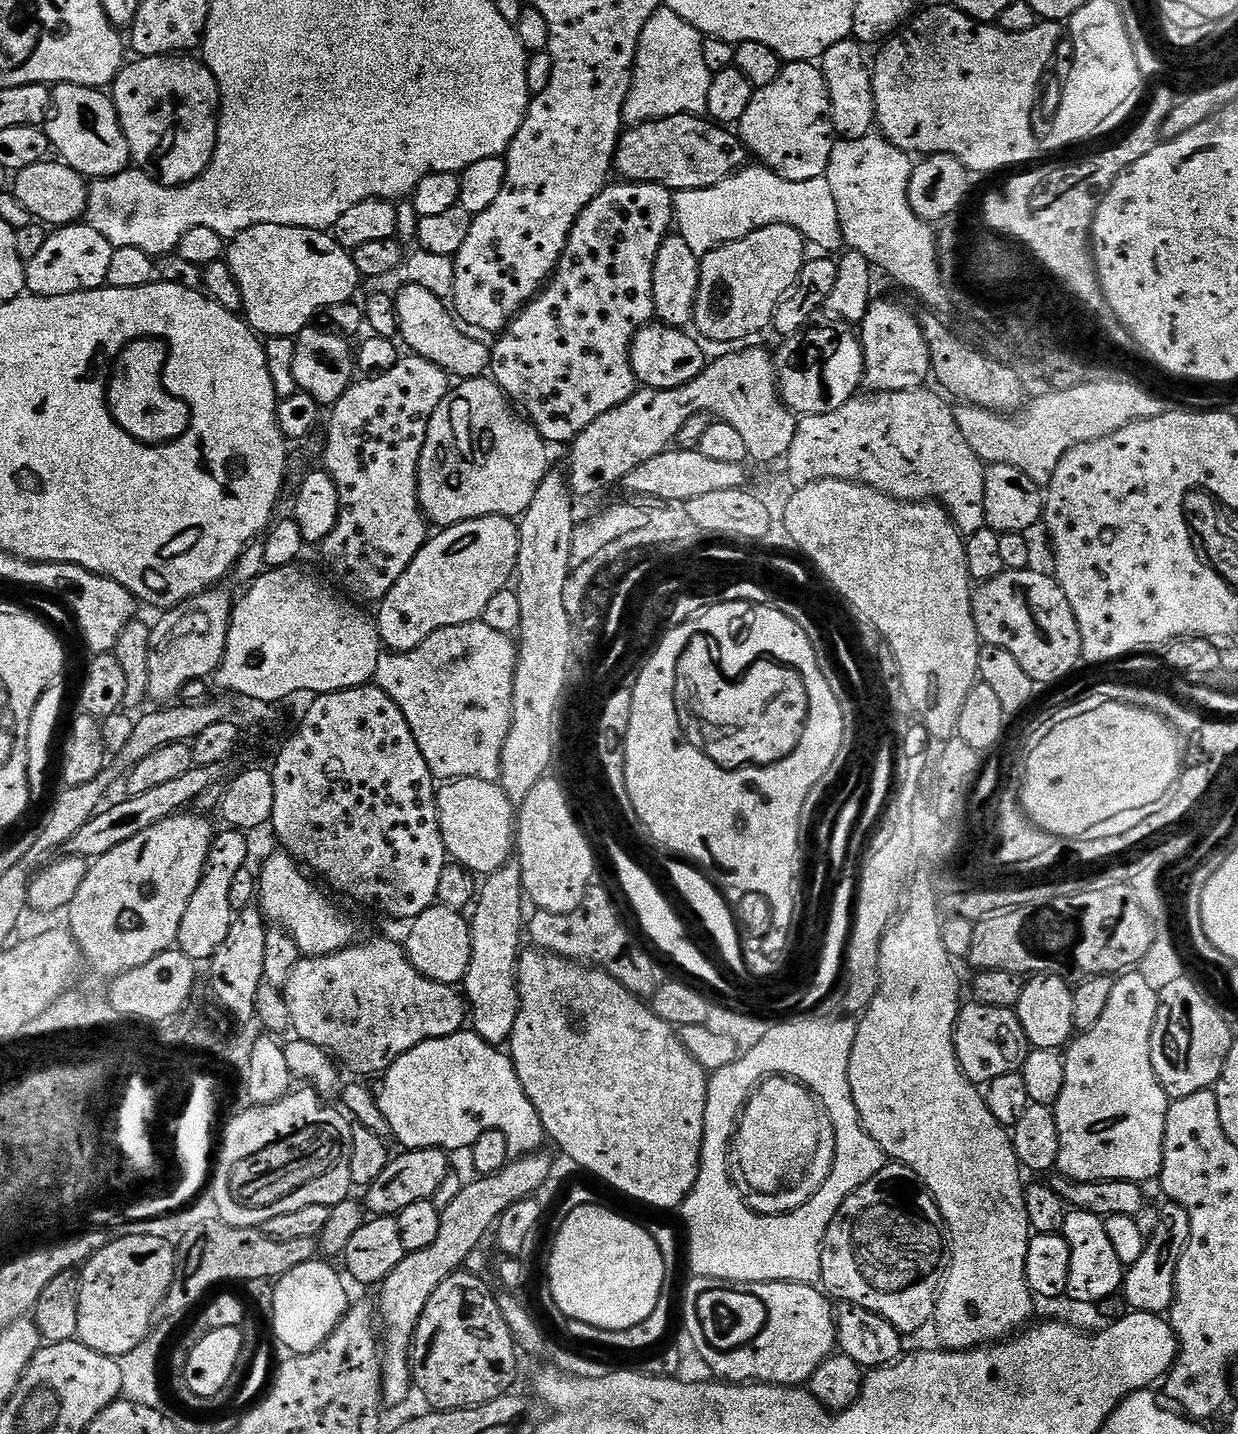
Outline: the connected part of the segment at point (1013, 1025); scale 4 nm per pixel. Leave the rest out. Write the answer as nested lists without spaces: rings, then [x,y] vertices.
[[[971,1003],[961,1007],[960,1017],[956,1019],[956,1057],[968,1080],[977,1086],[987,1086],[994,1078],[1002,1078],[1002,1074],[1019,1072],[1030,1045],[1013,1009]]]

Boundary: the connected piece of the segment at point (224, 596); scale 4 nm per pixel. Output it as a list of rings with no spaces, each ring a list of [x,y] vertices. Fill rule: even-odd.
[[[213,586],[191,596],[178,607],[167,609],[161,615],[164,617],[157,624],[151,625],[148,695],[153,701],[175,701],[191,680],[211,677],[223,665],[228,650],[233,607],[234,596],[224,586]]]

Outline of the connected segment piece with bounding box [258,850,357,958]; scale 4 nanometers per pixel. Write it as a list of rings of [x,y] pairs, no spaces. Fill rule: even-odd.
[[[276,850],[258,868],[258,907],[273,925],[288,929],[305,957],[341,952],[357,939],[356,928],[332,905],[333,897],[327,891],[319,892],[304,875],[305,869],[287,852]]]

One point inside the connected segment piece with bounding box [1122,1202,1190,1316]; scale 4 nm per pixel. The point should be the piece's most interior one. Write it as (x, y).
(1149, 1285)

